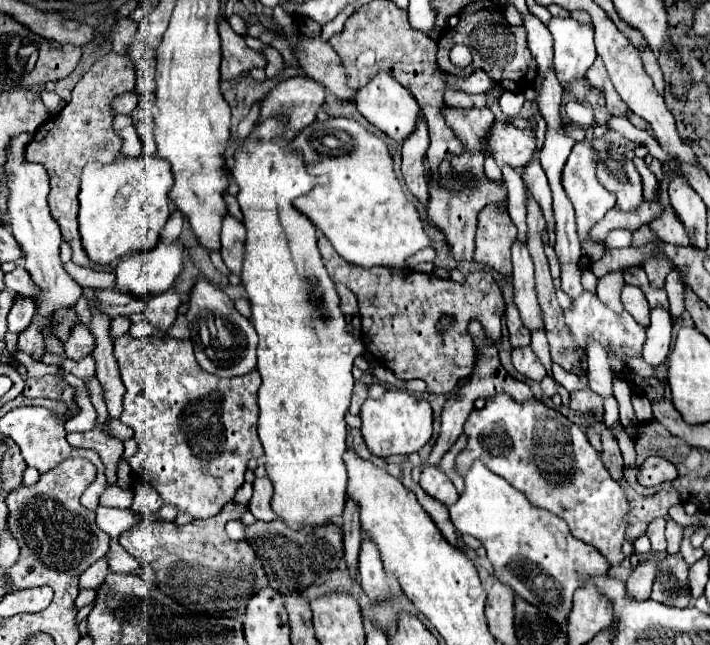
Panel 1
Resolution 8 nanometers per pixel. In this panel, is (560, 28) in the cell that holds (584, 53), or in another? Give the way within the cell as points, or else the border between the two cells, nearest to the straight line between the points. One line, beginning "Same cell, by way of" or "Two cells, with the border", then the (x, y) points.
Same cell, by way of (571, 41)

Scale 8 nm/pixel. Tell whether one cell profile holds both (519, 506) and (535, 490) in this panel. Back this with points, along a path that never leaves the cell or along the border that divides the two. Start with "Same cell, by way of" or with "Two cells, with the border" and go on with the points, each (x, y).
Two cells, with the border (484, 465), (492, 473), (503, 477), (514, 489), (523, 493), (523, 496), (532, 505), (545, 509), (563, 519), (568, 524), (570, 533)

